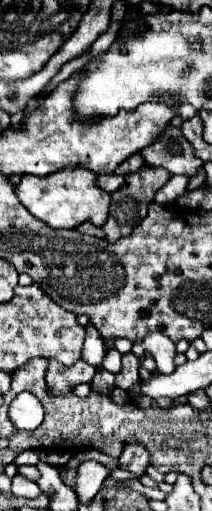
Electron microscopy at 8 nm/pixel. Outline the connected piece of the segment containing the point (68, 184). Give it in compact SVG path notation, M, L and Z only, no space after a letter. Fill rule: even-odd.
M66 167L46 177L22 175L16 187L16 195L34 217L52 229L74 229L84 221L102 227L110 207L110 193L96 185L96 173L88 171L88 167Z

